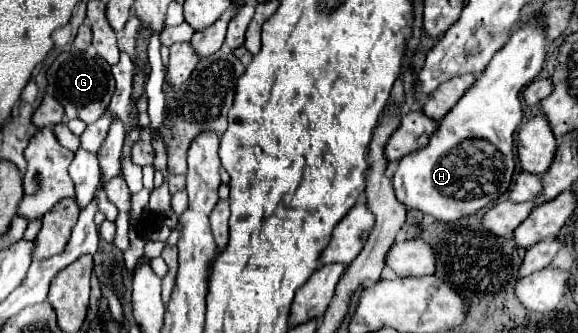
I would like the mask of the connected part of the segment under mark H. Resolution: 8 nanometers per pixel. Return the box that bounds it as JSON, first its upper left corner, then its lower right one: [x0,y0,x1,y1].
[393,21,545,221]

